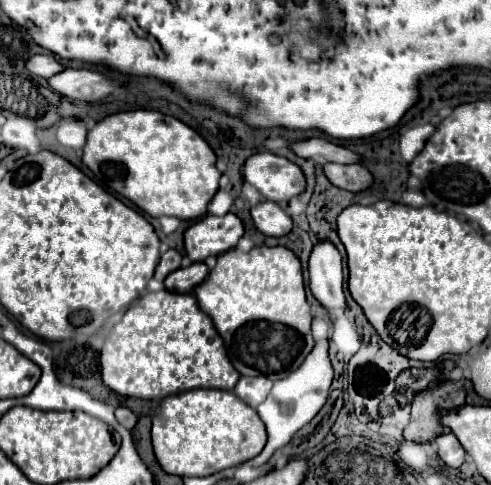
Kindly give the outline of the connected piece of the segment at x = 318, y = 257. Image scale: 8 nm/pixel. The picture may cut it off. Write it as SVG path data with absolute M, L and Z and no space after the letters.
M320 240L308 260L310 290L326 308L344 308L346 296L342 290L342 258L330 240Z

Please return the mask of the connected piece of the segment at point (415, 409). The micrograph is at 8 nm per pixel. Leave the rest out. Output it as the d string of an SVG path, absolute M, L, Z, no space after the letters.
M420 392L416 394L412 402L412 420L408 428L404 430L404 438L412 442L428 442L436 436L449 433L448 427L440 424L438 408L432 402L430 392Z

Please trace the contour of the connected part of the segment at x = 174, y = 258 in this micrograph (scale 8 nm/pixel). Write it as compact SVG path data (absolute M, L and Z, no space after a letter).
M168 250L168 252L164 252L164 254L160 256L160 264L158 264L158 268L156 268L154 278L162 282L170 272L174 272L174 270L180 266L180 262L182 262L182 256L180 256L178 250Z

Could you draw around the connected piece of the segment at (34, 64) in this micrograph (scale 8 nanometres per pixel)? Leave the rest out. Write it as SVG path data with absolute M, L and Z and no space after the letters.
M42 54L42 56L32 56L32 58L28 58L28 62L26 62L26 70L32 72L32 74L36 74L36 76L50 78L50 76L62 72L64 66L62 66L58 60L54 60L54 56L46 56L46 54Z

